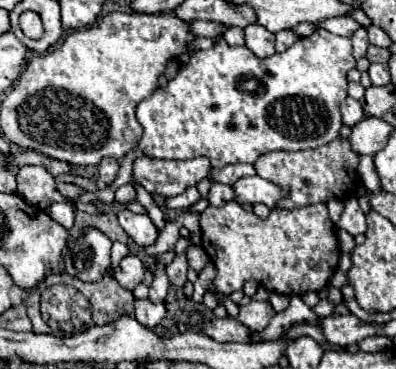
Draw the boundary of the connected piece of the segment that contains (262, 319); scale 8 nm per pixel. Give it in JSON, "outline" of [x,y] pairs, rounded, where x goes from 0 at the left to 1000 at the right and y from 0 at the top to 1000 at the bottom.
{"outline":[[[636,813],[621,829],[606,829],[606,851],[601,851],[601,873],[611,873],[616,883],[636,889],[636,894],[667,894],[687,856],[692,856],[692,835],[682,818],[657,818],[657,813]]]}

